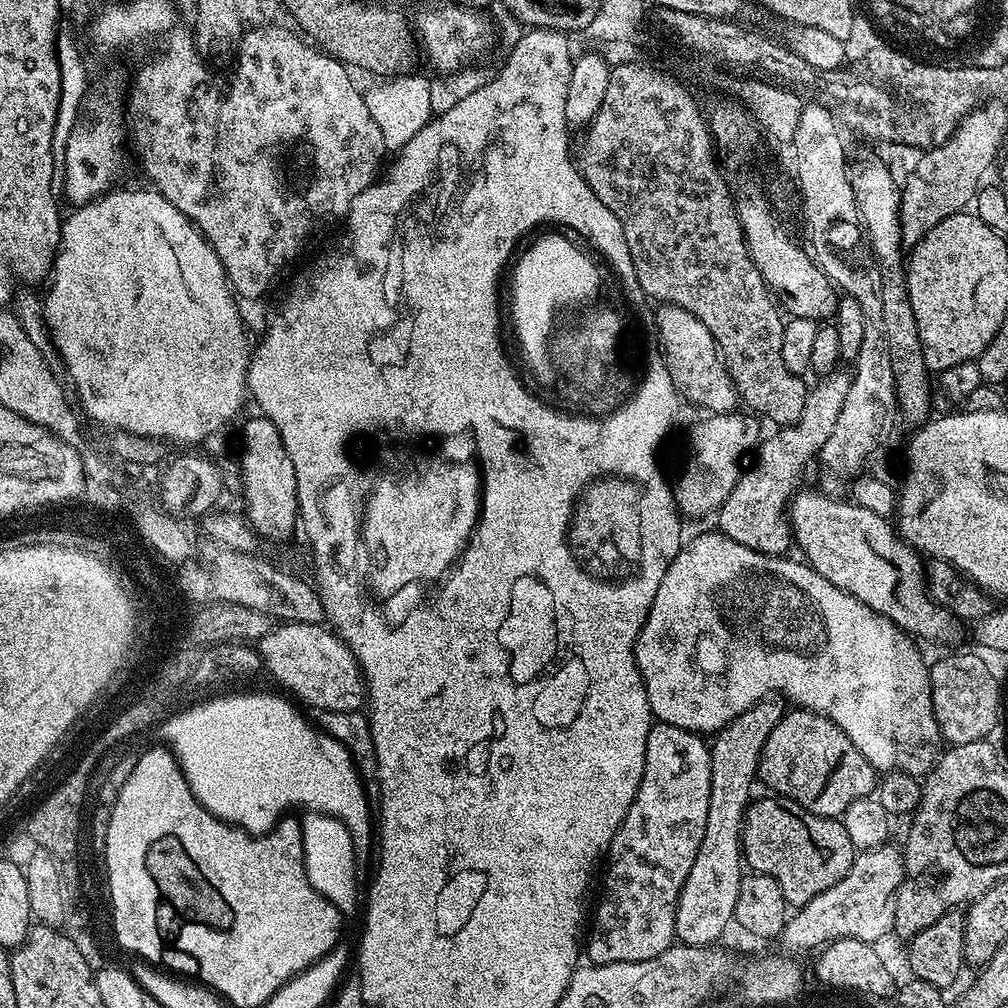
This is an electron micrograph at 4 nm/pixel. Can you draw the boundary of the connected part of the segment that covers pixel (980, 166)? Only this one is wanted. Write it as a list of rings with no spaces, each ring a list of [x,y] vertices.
[[[998,106],[988,107],[988,112],[976,112],[956,140],[921,151],[916,165],[902,180],[900,188],[900,243],[911,250],[942,218],[963,212],[975,201],[976,190],[981,187],[984,171],[992,164],[996,151],[1003,145],[1004,112]]]

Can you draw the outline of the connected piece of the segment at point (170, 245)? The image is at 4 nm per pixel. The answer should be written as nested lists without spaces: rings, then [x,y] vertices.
[[[147,187],[144,188],[128,188],[125,192],[119,192],[119,190],[105,192],[103,196],[99,196],[96,200],[89,202],[89,204],[79,205],[75,210],[72,210],[69,216],[67,213],[60,230],[60,249],[56,251],[56,263],[53,264],[50,273],[52,285],[49,286],[48,293],[42,296],[42,317],[51,332],[53,346],[60,353],[67,379],[72,379],[72,384],[76,387],[76,396],[80,399],[80,404],[84,407],[85,414],[94,423],[101,424],[104,428],[117,428],[120,434],[140,435],[150,439],[163,440],[172,446],[173,444],[194,444],[194,446],[200,446],[205,438],[209,437],[210,434],[214,434],[215,431],[223,429],[226,426],[224,424],[230,423],[239,414],[240,407],[244,404],[244,396],[246,400],[246,393],[248,392],[248,363],[252,361],[253,345],[251,343],[248,344],[248,332],[244,329],[243,322],[240,321],[240,308],[236,305],[238,303],[237,297],[232,291],[231,284],[228,283],[228,275],[224,273],[222,262],[212,248],[212,245],[205,240],[199,228],[191,223],[188,217],[183,216],[160,192],[149,190]]]

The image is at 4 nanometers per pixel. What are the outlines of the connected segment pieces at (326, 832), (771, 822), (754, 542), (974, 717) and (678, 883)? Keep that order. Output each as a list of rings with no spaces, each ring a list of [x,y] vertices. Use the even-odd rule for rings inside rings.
[[[310,816],[308,820],[300,820],[300,833],[303,835],[303,865],[310,886],[335,906],[341,917],[348,918],[358,906],[359,873],[352,864],[350,842],[344,828],[332,820]]]
[[[768,794],[765,800],[753,799],[744,814],[742,856],[747,867],[774,878],[782,886],[784,901],[793,909],[800,909],[845,878],[857,855],[843,822],[814,814],[791,798]]]
[[[840,371],[821,375],[817,379],[820,381],[809,387],[802,418],[798,418],[796,424],[781,427],[773,436],[768,434],[760,440],[754,452],[756,461],[741,471],[729,498],[718,511],[718,528],[726,538],[734,538],[734,542],[742,542],[742,546],[750,546],[750,550],[771,556],[783,556],[789,551],[788,547],[793,547],[790,523],[792,497],[801,487],[804,467],[819,457],[822,442],[830,438],[834,422],[838,422],[838,414],[842,414],[842,402],[846,402],[846,394],[850,394],[853,373]]]
[[[979,651],[976,652],[952,652],[941,660],[931,661],[928,669],[934,714],[940,727],[940,735],[949,745],[987,740],[993,735],[991,732],[1000,720],[1000,684],[996,681],[991,666],[979,656]]]
[[[653,723],[646,738],[646,766],[638,794],[606,853],[608,873],[604,876],[604,893],[596,908],[592,937],[586,940],[586,956],[591,963],[646,962],[650,958],[658,958],[666,949],[673,947],[677,939],[675,910],[679,892],[694,864],[694,858],[698,858],[698,848],[702,846],[702,836],[706,834],[712,754],[704,740],[703,735],[690,730]]]

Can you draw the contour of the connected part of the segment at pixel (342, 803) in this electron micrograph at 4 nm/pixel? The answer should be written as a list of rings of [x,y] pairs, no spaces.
[[[257,693],[249,699],[221,700],[222,718],[208,718],[208,724],[192,724],[192,728],[198,728],[198,736],[206,736],[208,728],[208,760],[202,764],[202,768],[192,772],[188,780],[190,790],[206,811],[253,834],[271,833],[268,831],[287,808],[301,810],[306,803],[340,813],[352,828],[360,860],[364,860],[368,848],[368,819],[364,801],[368,796],[362,794],[360,788],[365,781],[356,771],[356,764],[346,746],[326,734],[321,735],[317,725],[308,724],[307,718],[299,712],[301,709],[291,699],[283,698],[288,699],[280,694],[264,699]]]

